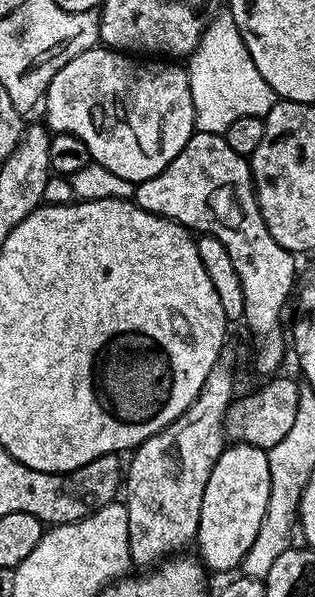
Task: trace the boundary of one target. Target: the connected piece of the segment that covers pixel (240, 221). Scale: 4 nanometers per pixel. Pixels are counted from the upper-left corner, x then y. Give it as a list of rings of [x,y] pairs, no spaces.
[[[193,131],[192,137],[182,146],[178,158],[166,166],[154,178],[146,178],[136,185],[134,197],[138,206],[150,214],[158,214],[167,220],[178,222],[183,228],[187,228],[196,234],[213,236],[226,246],[226,254],[230,254],[230,262],[234,262],[234,270],[238,274],[238,282],[242,282],[242,294],[244,295],[244,319],[252,331],[252,344],[256,347],[256,368],[260,372],[275,373],[280,363],[284,360],[284,348],[286,352],[286,332],[280,329],[280,315],[284,307],[289,307],[290,297],[293,295],[296,284],[296,260],[297,257],[287,252],[266,230],[266,222],[260,213],[260,207],[256,201],[256,183],[252,181],[252,165],[242,154],[230,150],[230,146],[224,141],[223,135],[218,132]]]

